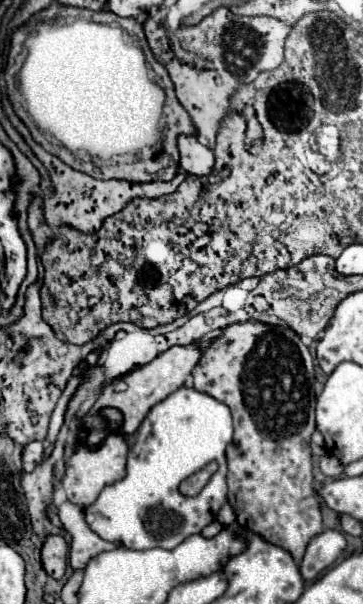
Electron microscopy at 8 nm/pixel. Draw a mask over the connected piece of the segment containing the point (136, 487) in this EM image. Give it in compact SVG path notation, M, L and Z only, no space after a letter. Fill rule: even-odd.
M178 388L156 404L140 424L128 452L126 478L106 486L98 500L84 510L90 530L102 540L120 540L132 550L148 550L156 546L172 550L184 538L200 534L204 526L216 520L218 510L226 502L228 486L224 450L230 442L230 408L196 388ZM212 460L218 462L218 470L204 490L194 498L182 496L178 484Z

